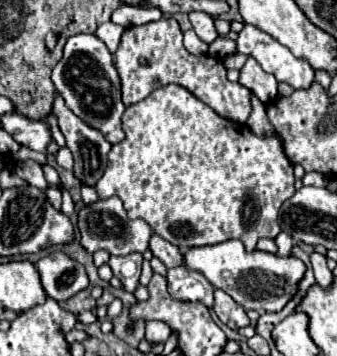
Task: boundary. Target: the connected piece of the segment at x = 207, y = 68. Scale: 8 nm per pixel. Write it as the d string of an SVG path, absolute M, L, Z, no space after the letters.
M160 18L158 22L126 28L118 50L114 52L114 64L122 84L124 106L132 106L148 98L160 86L178 84L226 120L244 124L250 116L250 90L240 82L230 82L226 78L226 68L220 58L212 58L208 54L192 56L182 46L182 30L174 18Z

